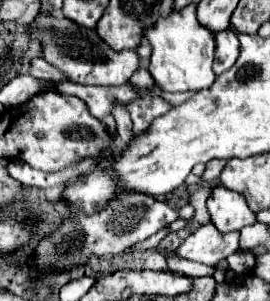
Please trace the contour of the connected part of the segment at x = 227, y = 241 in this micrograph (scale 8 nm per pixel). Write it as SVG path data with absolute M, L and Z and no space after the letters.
M208 223L190 233L184 243L174 251L174 255L204 265L216 265L234 251L238 251L238 233L222 235L212 223Z

